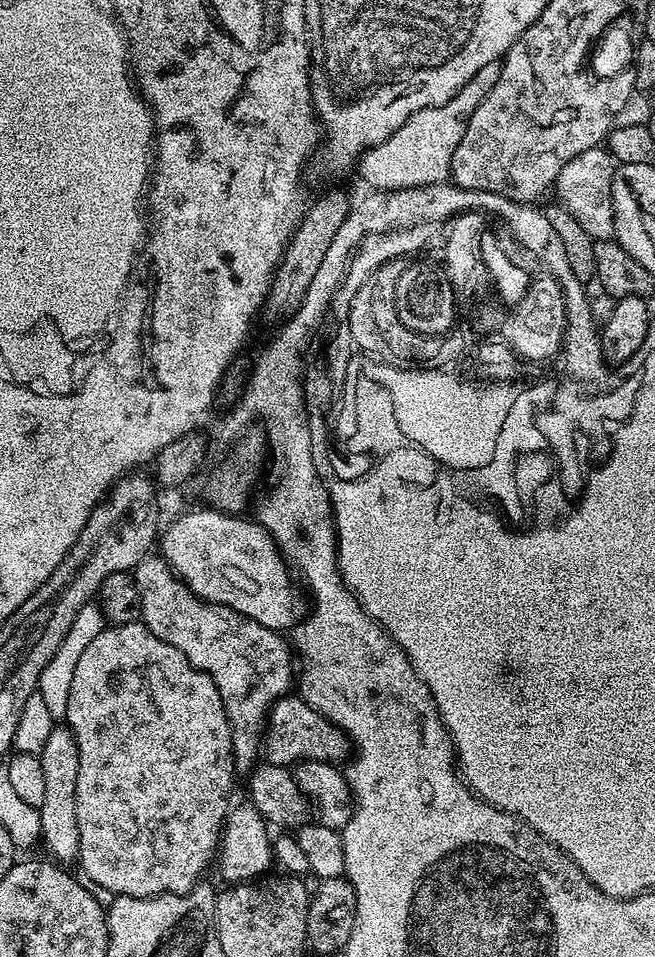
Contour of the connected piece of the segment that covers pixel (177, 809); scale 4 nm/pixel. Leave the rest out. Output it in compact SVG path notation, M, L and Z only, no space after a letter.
M142 622L108 626L105 627L102 634L98 634L98 638L94 638L94 642L90 642L90 646L86 646L86 650L82 650L82 658L78 658L78 666L74 666L74 682L70 682L70 702L68 703L66 726L74 734L76 745L78 746L78 794L76 795L78 798L78 846L80 847L78 865L80 864L81 870L84 871L85 877L83 876L83 879L97 889L105 888L106 891L112 892L111 895L113 897L133 896L134 898L145 900L148 896L182 896L191 893L195 889L192 887L195 886L196 879L203 874L204 867L211 860L213 863L214 853L217 851L222 839L224 822L230 811L228 799L232 796L232 779L237 779L238 776L236 759L232 753L232 731L228 725L224 703L218 694L218 686L214 686L214 678L210 678L210 674L206 674L202 670L195 668L186 658L186 654L182 654L182 650L178 650L178 646L174 646L170 642L162 642L162 638L155 636Z

